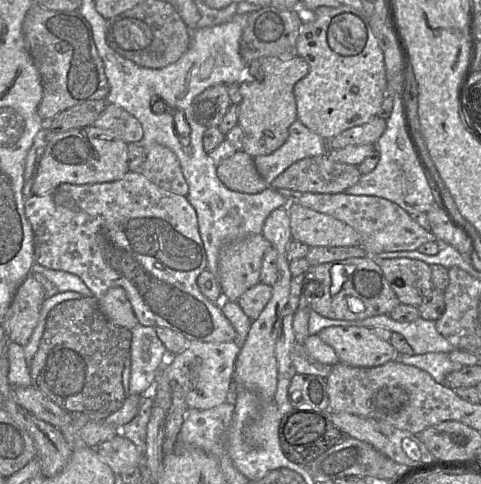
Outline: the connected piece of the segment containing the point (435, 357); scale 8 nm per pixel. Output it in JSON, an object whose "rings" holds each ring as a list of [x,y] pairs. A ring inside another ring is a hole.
{"rings":[[[431,352],[422,355],[407,356],[396,354],[391,361],[397,361],[406,365],[415,366],[430,374],[438,384],[444,384],[447,374],[458,371],[464,366],[450,359],[449,353]]]}

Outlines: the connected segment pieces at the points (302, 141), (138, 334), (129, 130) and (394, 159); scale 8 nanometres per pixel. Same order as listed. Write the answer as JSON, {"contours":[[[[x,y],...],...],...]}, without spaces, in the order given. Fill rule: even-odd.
{"contours":[[[[296,120],[285,143],[269,155],[253,157],[257,171],[269,186],[292,164],[308,157],[327,154],[327,142]]],[[[137,325],[131,333],[129,394],[142,396],[151,391],[157,372],[169,355],[154,327]],[[143,337],[150,341],[148,351],[142,348]]],[[[107,104],[106,109],[92,126],[112,131],[126,143],[137,143],[143,137],[140,122],[124,109],[112,104]]],[[[398,94],[393,95],[393,108],[386,120],[386,129],[375,143],[380,159],[373,171],[361,175],[359,181],[344,193],[349,195],[377,196],[387,199],[407,213],[429,212],[437,207],[428,179],[424,175],[404,130]]]]}

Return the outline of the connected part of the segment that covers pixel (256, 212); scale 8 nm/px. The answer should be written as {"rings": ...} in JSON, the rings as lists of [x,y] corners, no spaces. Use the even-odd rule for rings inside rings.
{"rings":[[[198,122],[192,126],[190,132],[193,135],[192,153],[187,154],[182,144],[178,148],[182,154],[176,156],[180,162],[183,176],[188,184],[187,200],[194,208],[199,234],[206,253],[206,269],[217,276],[218,257],[221,248],[228,242],[243,238],[252,234],[261,234],[263,224],[269,214],[288,204],[286,198],[277,190],[267,187],[260,193],[247,194],[228,189],[218,178],[216,166],[203,147],[203,135],[207,128]]]}

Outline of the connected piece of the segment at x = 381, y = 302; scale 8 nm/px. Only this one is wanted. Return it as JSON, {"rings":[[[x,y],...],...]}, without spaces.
{"rings":[[[373,257],[350,258],[312,266],[305,274],[307,307],[334,320],[388,315],[400,301]]]}

